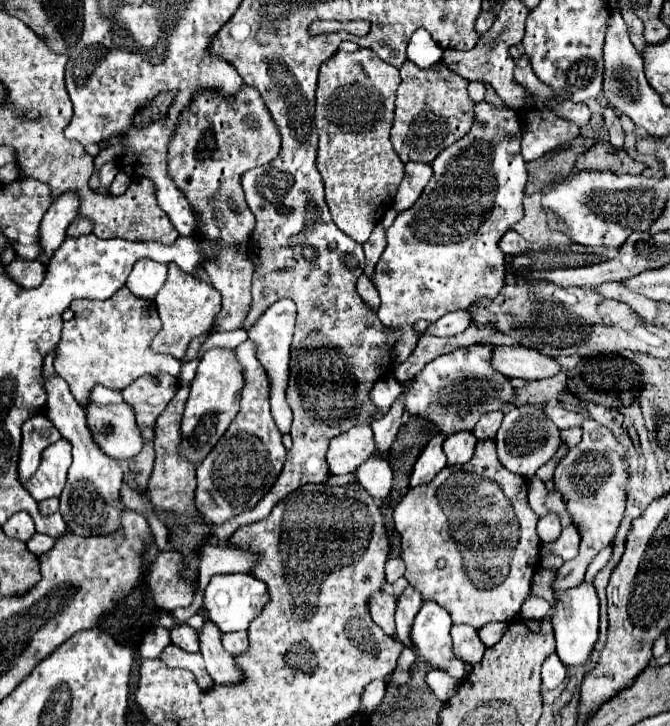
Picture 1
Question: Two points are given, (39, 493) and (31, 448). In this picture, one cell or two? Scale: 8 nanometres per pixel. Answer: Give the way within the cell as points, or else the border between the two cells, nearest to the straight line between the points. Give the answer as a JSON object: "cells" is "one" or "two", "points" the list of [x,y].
{"cells":"two","points":[[24,486],[29,481],[29,478],[32,478],[32,475],[38,470],[41,454],[44,452],[44,449],[61,438]]}

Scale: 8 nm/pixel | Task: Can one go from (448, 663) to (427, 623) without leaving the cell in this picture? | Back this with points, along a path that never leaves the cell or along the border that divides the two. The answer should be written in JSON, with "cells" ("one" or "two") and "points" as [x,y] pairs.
{"cells":"one","points":[[437,645]]}

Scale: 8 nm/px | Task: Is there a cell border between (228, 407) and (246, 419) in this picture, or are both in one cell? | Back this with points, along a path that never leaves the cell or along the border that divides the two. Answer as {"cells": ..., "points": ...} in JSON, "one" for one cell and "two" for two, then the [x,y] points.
{"cells":"two","points":[[214,445],[226,433],[230,423],[234,421],[239,413],[241,390],[245,387],[245,377],[242,370]]}

